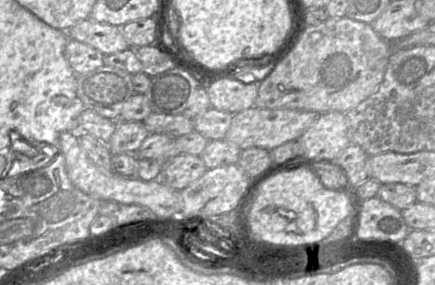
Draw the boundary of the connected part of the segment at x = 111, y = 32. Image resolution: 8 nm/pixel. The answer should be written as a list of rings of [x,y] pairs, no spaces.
[[[87,18],[67,31],[69,38],[86,43],[105,56],[130,48],[121,27]]]

